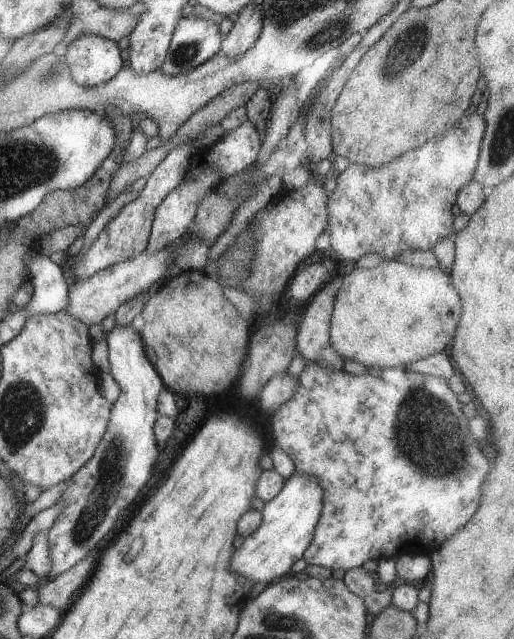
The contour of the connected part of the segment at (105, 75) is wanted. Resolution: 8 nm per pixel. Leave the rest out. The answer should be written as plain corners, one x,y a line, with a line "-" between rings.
93,34
70,43
64,57
74,82
88,88
108,83
124,68
118,43

